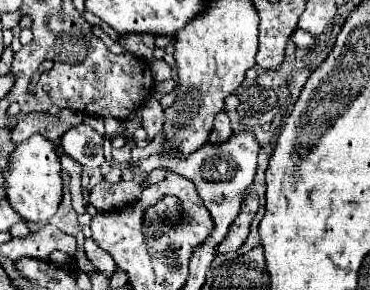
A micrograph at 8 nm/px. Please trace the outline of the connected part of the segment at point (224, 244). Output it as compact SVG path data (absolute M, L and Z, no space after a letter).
M242 210L242 212L238 214L238 218L232 222L232 226L230 226L230 230L228 230L228 234L226 234L226 238L218 244L218 248L216 248L218 254L234 252L234 250L238 250L238 248L244 244L254 214L256 214L256 212L246 212L246 210Z

